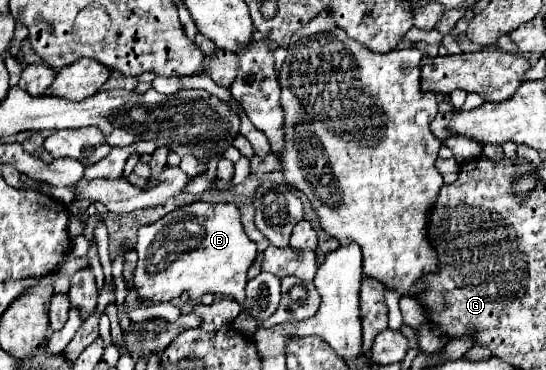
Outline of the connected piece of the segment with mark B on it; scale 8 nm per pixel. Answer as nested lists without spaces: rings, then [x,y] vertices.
[[[193,202],[177,208],[157,222],[139,228],[135,250],[139,262],[133,286],[139,288],[139,296],[145,300],[157,304],[187,292],[189,300],[199,302],[203,294],[211,292],[231,296],[245,308],[247,270],[257,256],[257,244],[245,234],[237,204]]]

